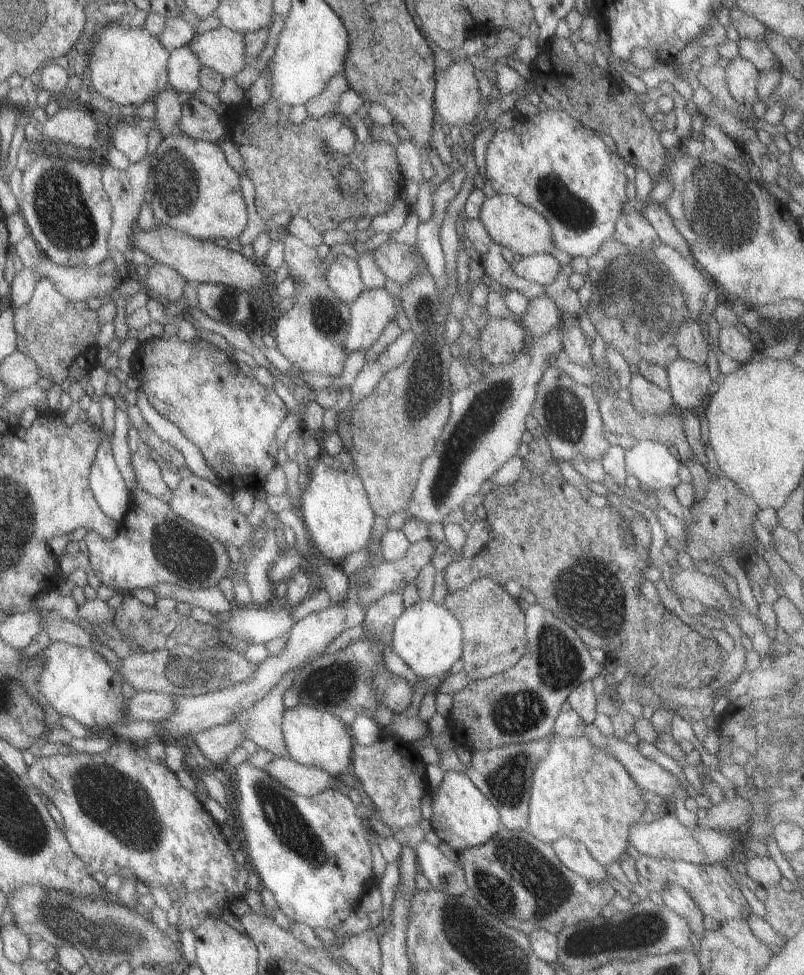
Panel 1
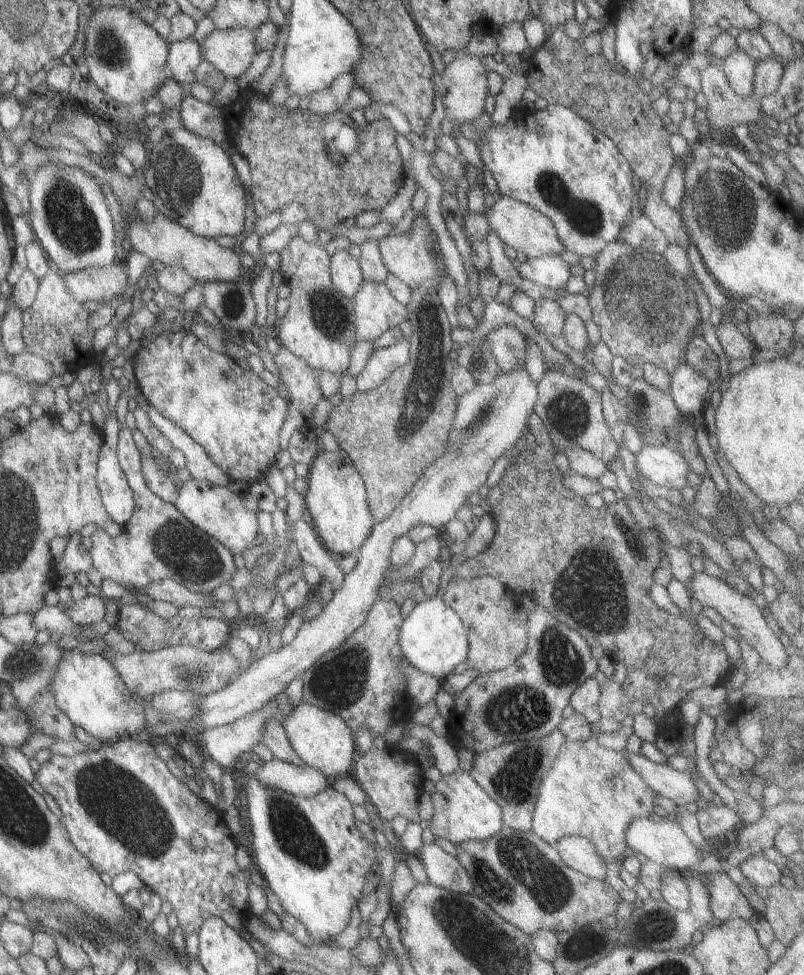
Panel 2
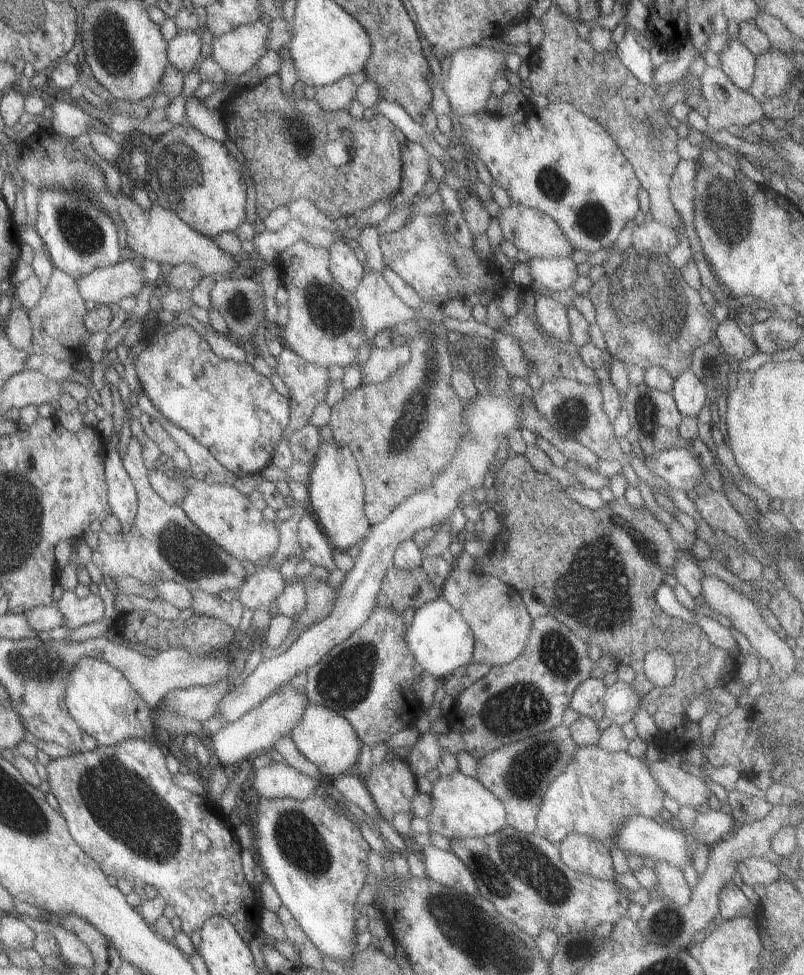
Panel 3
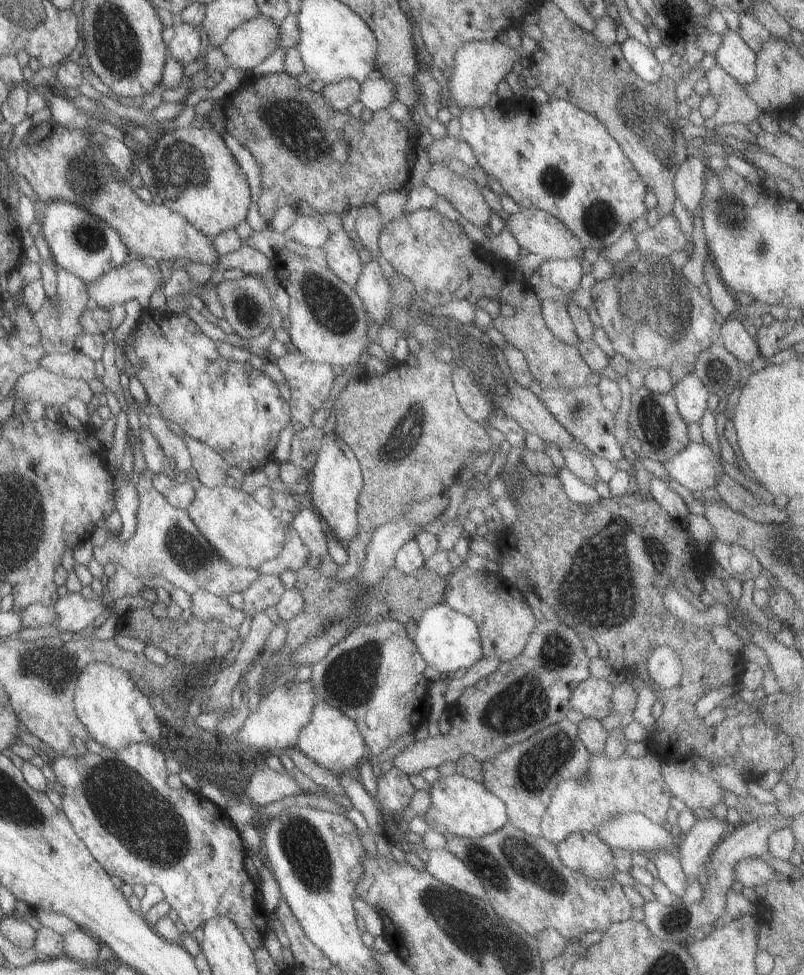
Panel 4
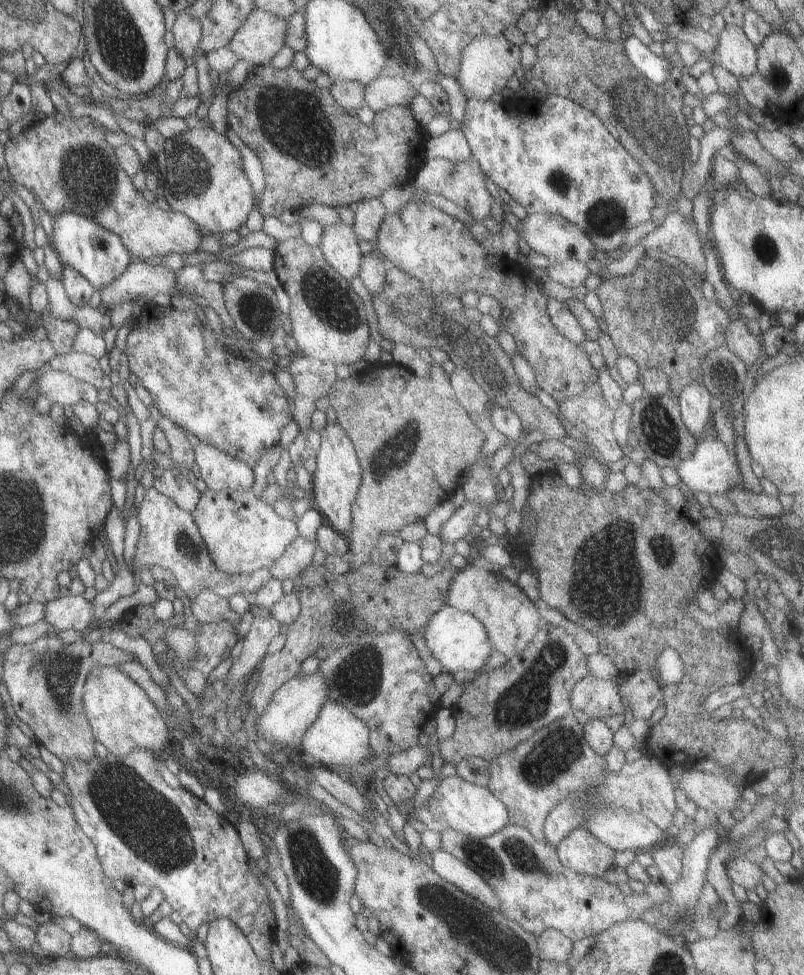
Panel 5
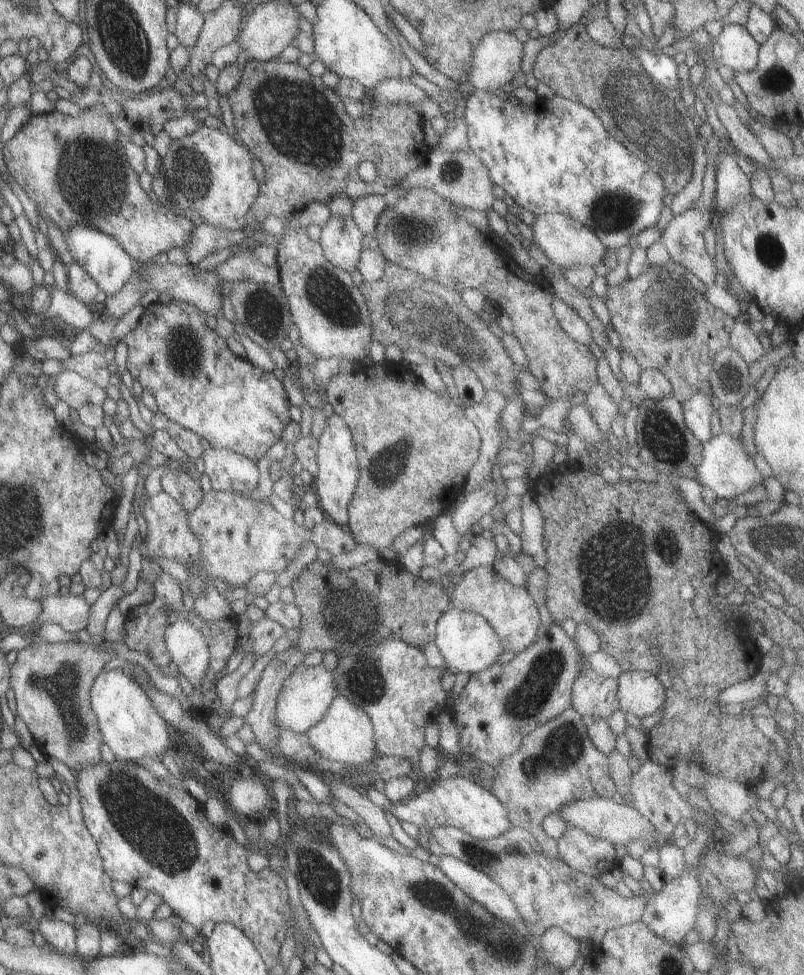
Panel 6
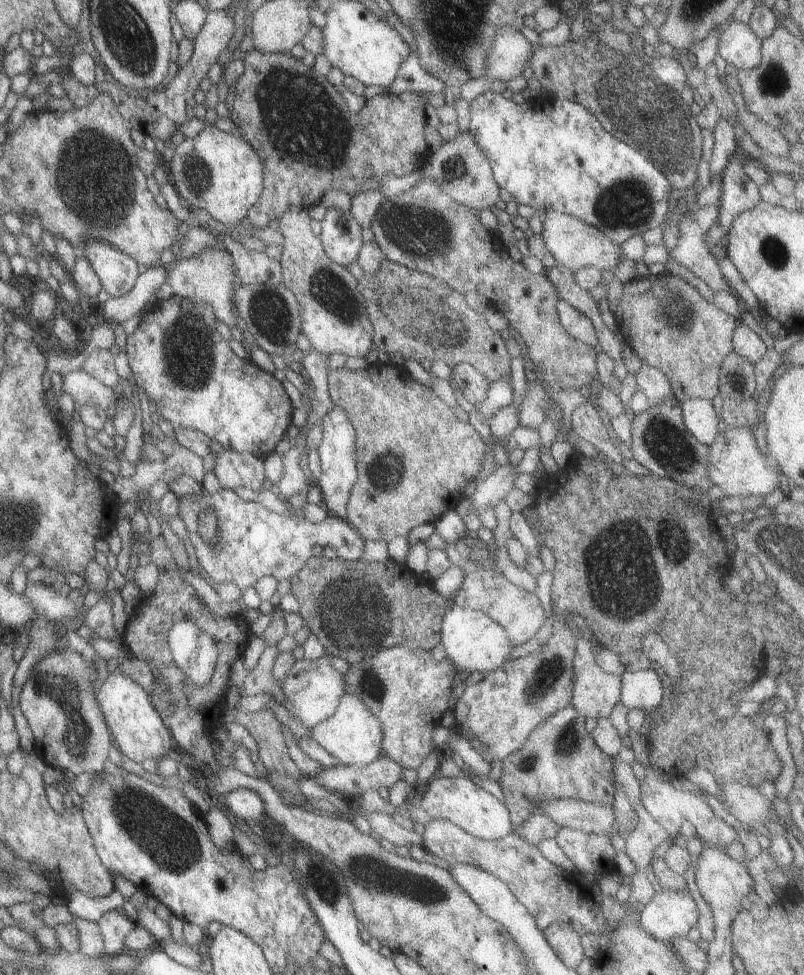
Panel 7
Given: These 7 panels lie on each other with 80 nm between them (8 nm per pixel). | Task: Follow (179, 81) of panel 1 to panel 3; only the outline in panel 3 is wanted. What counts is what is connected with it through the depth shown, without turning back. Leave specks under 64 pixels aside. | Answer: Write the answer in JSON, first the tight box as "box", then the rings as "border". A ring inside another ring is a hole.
{"box":[166,32,200,76],"border":[[[176,32],[171,40],[167,41],[166,60],[168,65],[181,72],[181,76],[190,76],[200,56],[200,39],[198,32]]]}

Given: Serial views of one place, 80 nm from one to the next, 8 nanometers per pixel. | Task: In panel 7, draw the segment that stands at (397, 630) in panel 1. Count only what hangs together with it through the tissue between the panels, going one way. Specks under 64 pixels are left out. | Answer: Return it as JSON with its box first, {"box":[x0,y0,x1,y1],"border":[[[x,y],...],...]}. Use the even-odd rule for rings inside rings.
{"box":[439,605,512,674],"border":[[[452,605],[443,614],[439,624],[439,643],[443,646],[445,658],[457,674],[471,671],[492,671],[506,662],[512,646],[504,628],[494,623],[486,614],[470,608]]]}

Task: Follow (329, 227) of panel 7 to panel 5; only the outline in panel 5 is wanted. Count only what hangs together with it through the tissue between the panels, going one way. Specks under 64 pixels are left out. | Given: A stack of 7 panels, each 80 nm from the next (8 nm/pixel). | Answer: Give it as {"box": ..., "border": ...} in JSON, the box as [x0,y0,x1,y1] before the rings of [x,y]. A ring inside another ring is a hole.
{"box":[318,221,361,282],"border":[[[339,221],[331,228],[323,229],[318,244],[325,263],[347,282],[358,274],[361,264],[357,241],[352,226]]]}

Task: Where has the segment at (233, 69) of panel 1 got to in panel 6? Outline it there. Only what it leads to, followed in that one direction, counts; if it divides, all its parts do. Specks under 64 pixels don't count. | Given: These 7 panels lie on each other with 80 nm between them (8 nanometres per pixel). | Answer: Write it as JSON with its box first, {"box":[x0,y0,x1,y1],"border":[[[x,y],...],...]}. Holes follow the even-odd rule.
{"box":[235,2,300,62],"border":[[[267,2],[258,4],[255,8],[247,9],[246,15],[235,40],[239,52],[245,52],[249,60],[259,60],[265,62],[276,59],[276,57],[290,45],[291,40],[297,36],[297,18],[300,14],[291,4],[277,4],[277,2]]]}

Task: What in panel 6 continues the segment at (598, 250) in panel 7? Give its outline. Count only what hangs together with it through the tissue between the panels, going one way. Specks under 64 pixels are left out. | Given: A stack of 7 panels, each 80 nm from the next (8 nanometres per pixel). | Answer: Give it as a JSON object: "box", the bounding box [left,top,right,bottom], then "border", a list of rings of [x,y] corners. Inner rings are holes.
{"box":[530,213,608,268],"border":[[[542,213],[535,216],[531,223],[531,232],[530,242],[545,254],[548,263],[560,268],[571,264],[595,266],[602,262],[605,252],[608,251],[591,230],[560,213]]]}

